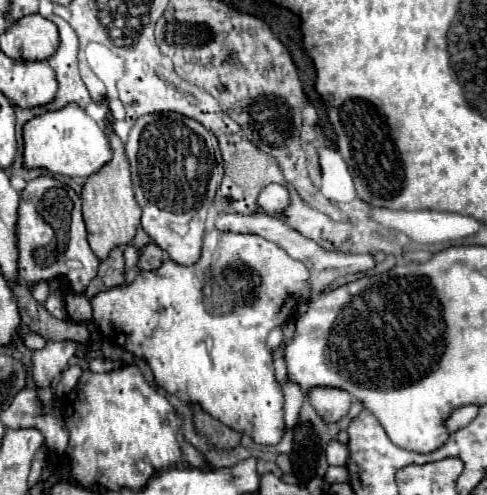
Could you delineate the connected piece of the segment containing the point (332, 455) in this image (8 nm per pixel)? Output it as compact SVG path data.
M333 440L333 442L327 444L327 462L331 466L345 466L347 456L349 456L349 452L347 452L345 444L341 444L337 440Z

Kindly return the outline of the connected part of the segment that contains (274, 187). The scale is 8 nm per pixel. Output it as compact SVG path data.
M269 184L261 190L257 198L257 206L259 206L257 212L285 220L285 210L289 202L291 202L289 190L283 184Z

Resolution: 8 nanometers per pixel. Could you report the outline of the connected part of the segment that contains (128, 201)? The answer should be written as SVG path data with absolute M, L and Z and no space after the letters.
M109 132L109 140L113 146L111 164L107 164L107 168L103 168L103 172L89 176L87 182L83 184L83 192L81 192L83 216L85 216L85 224L87 224L87 232L89 232L89 246L99 260L105 260L115 246L129 244L135 238L135 232L137 232L139 220L141 220L141 208L133 196L129 162L125 156L123 142L111 132Z

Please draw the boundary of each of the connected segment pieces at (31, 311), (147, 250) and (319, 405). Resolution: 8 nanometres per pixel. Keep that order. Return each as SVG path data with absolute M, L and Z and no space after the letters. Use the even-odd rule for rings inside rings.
M17 284L13 286L13 296L19 304L21 322L33 332L43 336L45 340L73 340L77 344L89 344L89 330L85 324L73 322L73 320L57 320L53 318L43 304L39 304L31 292L29 286Z
M151 242L143 248L143 254L141 254L137 266L141 270L157 270L161 266L161 262L163 262L163 250Z
M327 386L311 388L309 400L325 422L341 420L351 406L351 394L341 388L327 388Z

